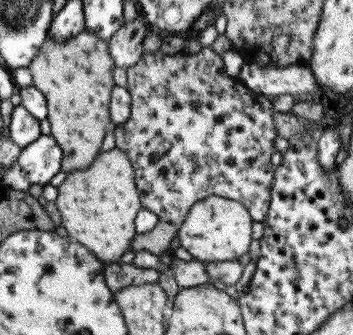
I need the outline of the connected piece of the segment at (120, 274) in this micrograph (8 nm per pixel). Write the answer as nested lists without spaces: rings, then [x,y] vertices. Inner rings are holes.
[[[115,263],[104,266],[104,278],[109,290],[113,293],[129,287],[129,285],[141,285],[144,283],[159,283],[160,272],[154,268],[137,268],[132,263]]]

